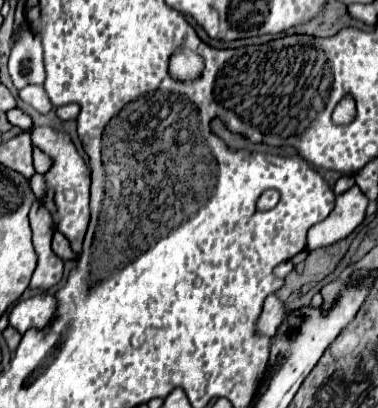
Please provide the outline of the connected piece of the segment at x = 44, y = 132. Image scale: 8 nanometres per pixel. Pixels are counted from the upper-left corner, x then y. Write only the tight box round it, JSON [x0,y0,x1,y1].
[31,129,90,252]

